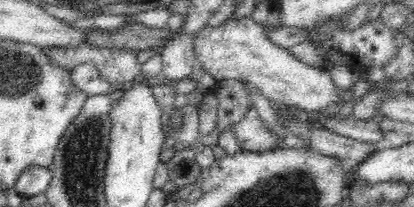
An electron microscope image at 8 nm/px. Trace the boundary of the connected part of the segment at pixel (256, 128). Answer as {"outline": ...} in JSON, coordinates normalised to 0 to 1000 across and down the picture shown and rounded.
{"outline":[[[604,512],[589,565],[558,614],[570,681],[587,729],[650,734],[676,715],[671,700],[686,662],[669,662],[635,589],[621,527]]]}

